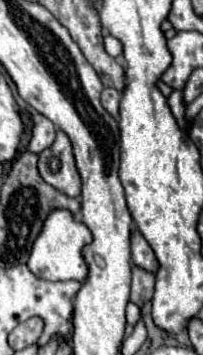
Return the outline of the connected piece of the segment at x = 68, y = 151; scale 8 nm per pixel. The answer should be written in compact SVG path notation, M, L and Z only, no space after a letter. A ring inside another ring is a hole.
M58 131L54 145L40 153L38 169L48 185L52 185L68 197L80 197L82 179L74 163L72 143L64 131Z

